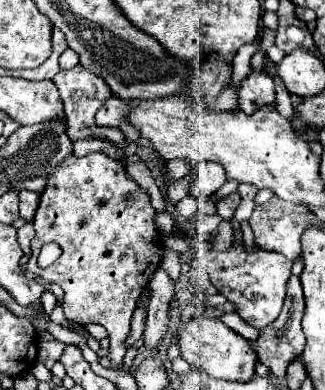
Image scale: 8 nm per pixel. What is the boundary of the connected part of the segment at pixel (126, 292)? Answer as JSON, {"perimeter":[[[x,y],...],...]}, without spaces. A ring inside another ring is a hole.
{"perimeter":[[[93,152],[85,158],[69,156],[65,162],[61,162],[59,170],[55,170],[55,174],[47,180],[47,188],[41,194],[41,202],[33,218],[35,238],[31,242],[33,254],[27,262],[27,270],[35,276],[41,276],[47,282],[59,284],[65,290],[63,312],[67,320],[83,326],[100,324],[107,328],[111,340],[113,368],[123,366],[123,356],[127,350],[125,340],[131,332],[133,310],[137,308],[141,290],[149,284],[153,272],[159,268],[161,262],[163,250],[161,250],[159,232],[153,226],[153,214],[155,210],[149,202],[147,192],[125,176],[125,166],[121,166],[119,160],[103,152]],[[47,242],[57,242],[63,248],[63,254],[49,268],[39,268],[37,256],[41,246]]]}

